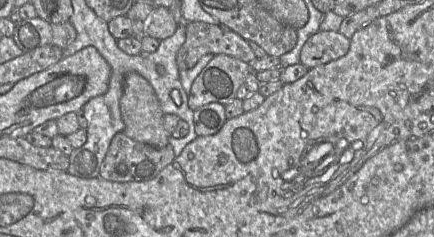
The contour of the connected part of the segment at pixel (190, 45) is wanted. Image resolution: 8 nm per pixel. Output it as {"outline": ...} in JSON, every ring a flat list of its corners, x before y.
{"outline":[[195,21,185,25,186,38,176,55,179,71,191,69,206,55,229,55,250,63,256,58,247,40,234,31]]}

